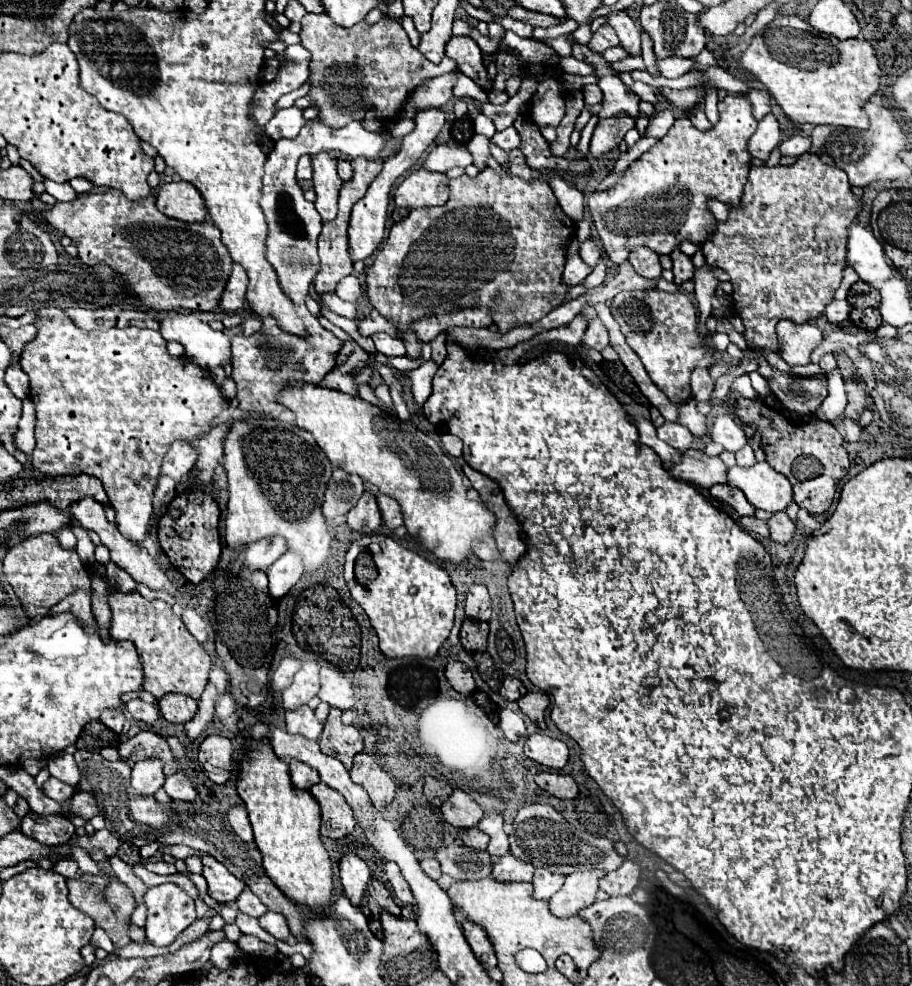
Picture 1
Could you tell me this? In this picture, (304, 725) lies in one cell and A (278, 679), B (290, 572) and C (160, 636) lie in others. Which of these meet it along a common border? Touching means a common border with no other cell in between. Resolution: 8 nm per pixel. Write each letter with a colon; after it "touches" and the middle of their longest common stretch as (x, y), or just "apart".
A: apart
B: apart
C: apart

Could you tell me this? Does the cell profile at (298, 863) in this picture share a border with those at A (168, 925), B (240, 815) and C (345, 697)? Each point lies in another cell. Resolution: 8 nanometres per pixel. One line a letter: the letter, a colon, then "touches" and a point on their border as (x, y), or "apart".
A: apart
B: touches (250, 823)
C: apart

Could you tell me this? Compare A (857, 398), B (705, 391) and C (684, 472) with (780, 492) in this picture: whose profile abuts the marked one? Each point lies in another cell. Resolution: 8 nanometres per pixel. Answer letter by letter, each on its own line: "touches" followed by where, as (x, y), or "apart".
A: apart
B: apart
C: touches (726, 475)

